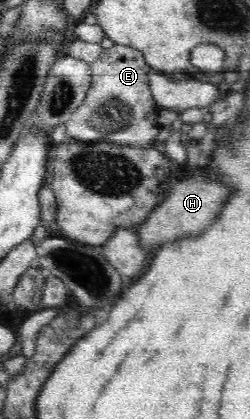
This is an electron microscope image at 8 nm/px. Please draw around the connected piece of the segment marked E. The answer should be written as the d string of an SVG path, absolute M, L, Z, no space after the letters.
M115 43L103 49L99 59L89 63L92 82L85 102L66 124L69 138L81 142L105 142L120 146L151 148L164 128L157 123L161 108L155 104L149 89L152 67L134 47Z

